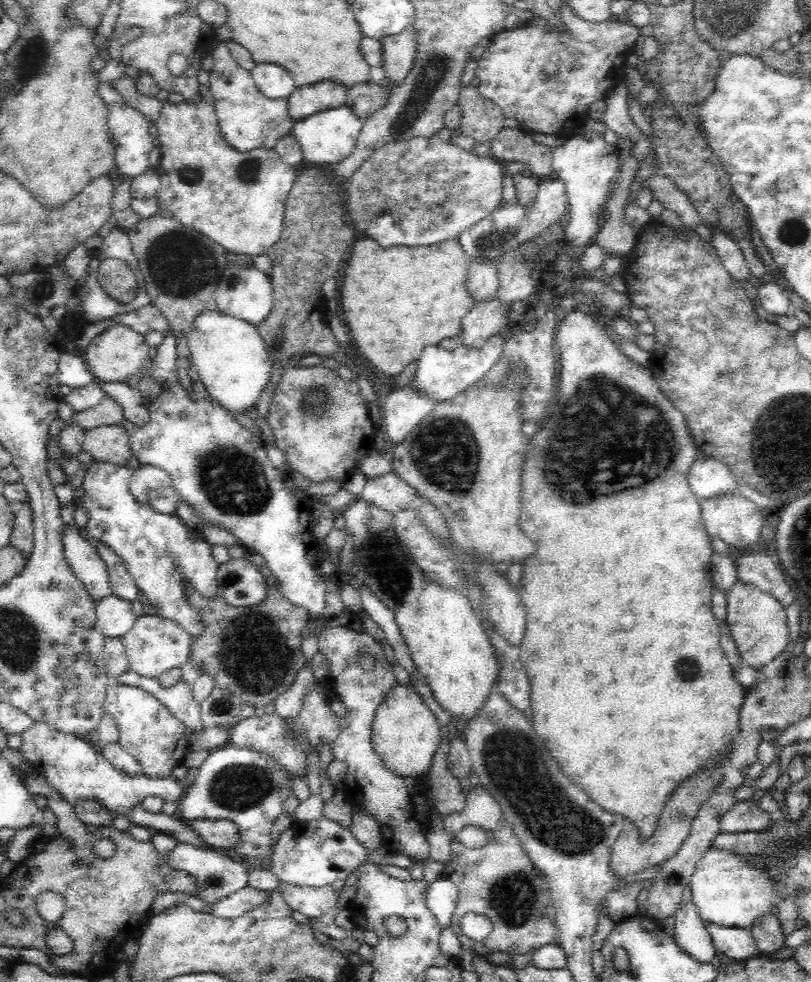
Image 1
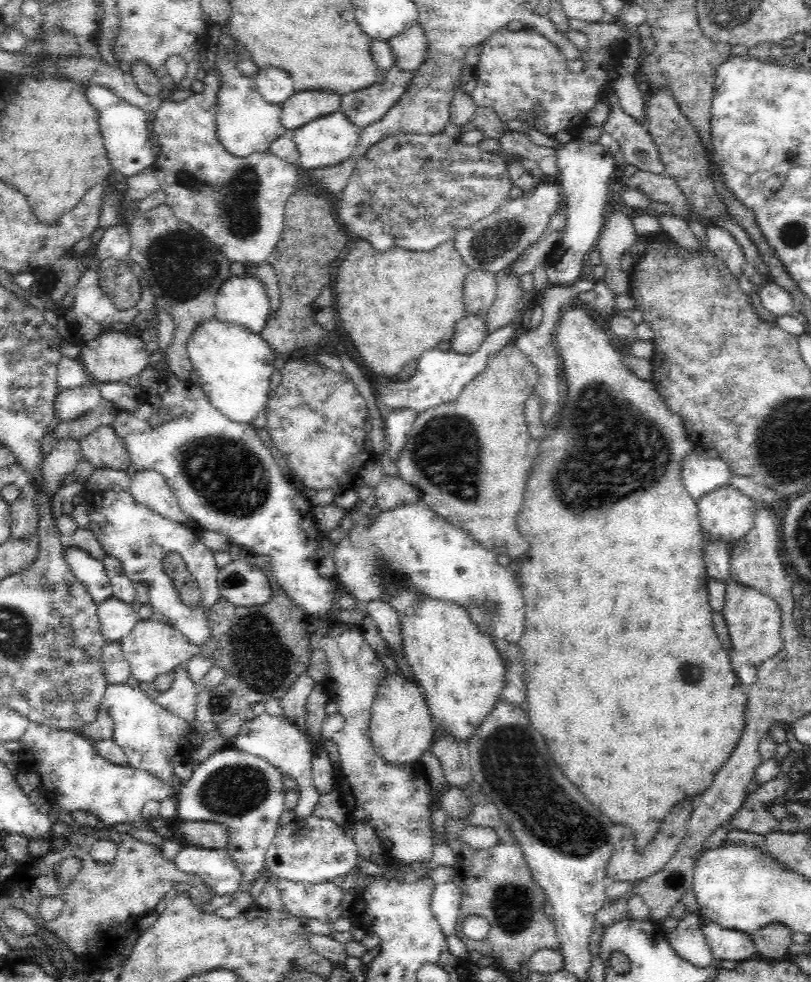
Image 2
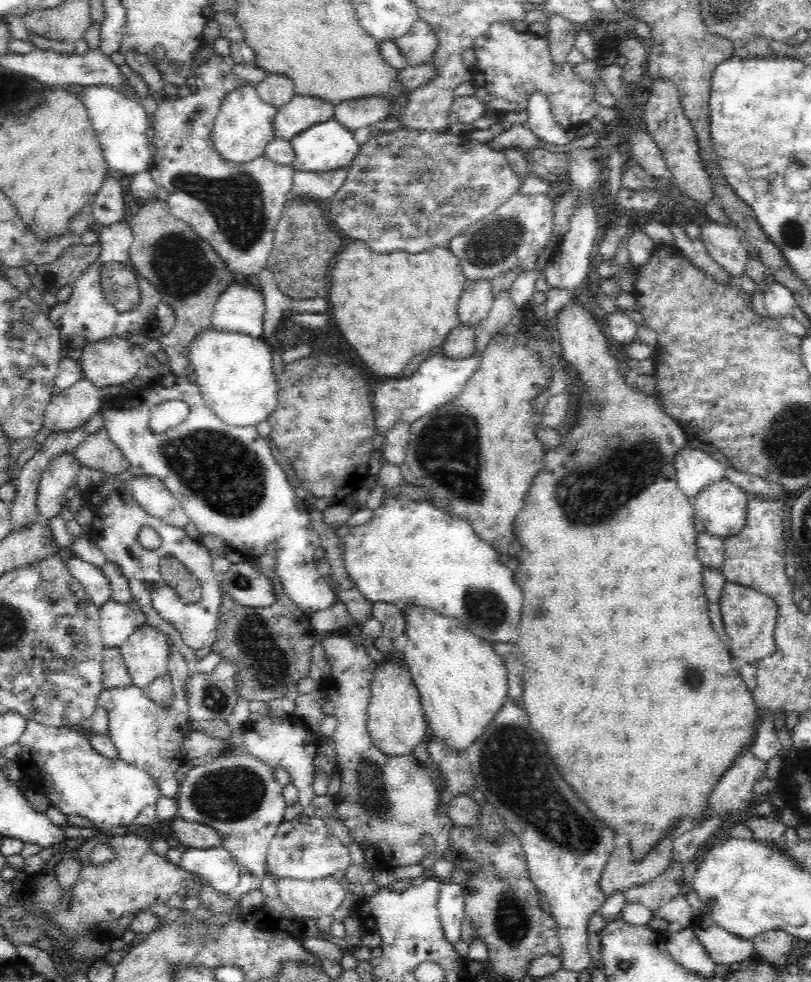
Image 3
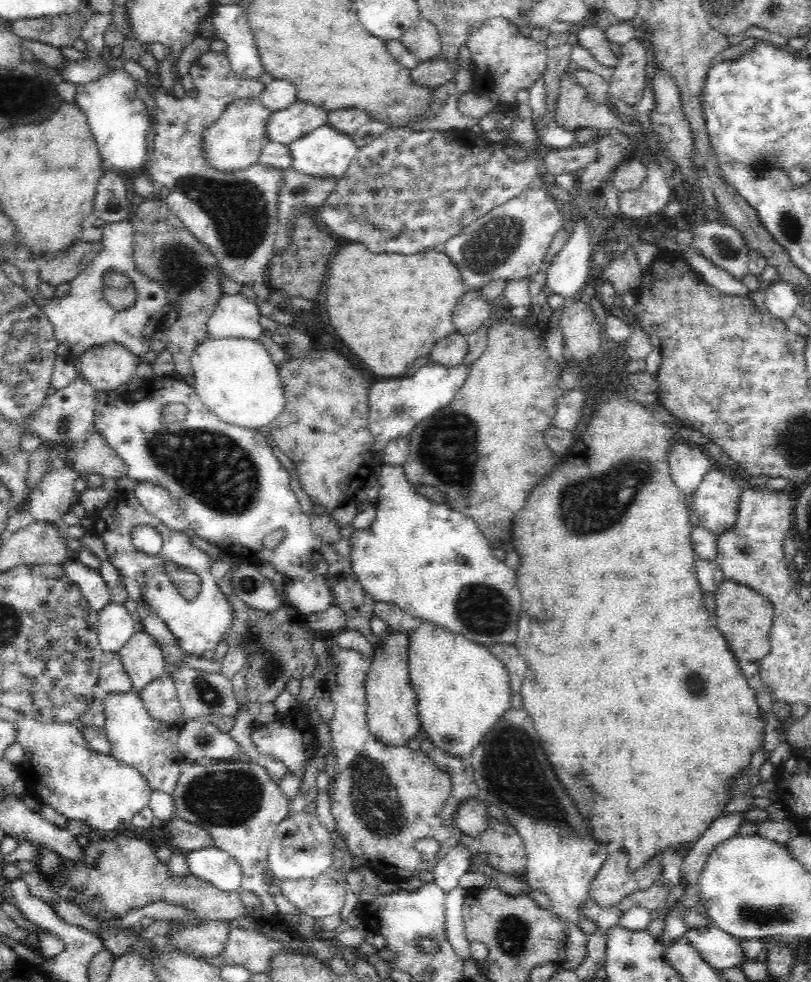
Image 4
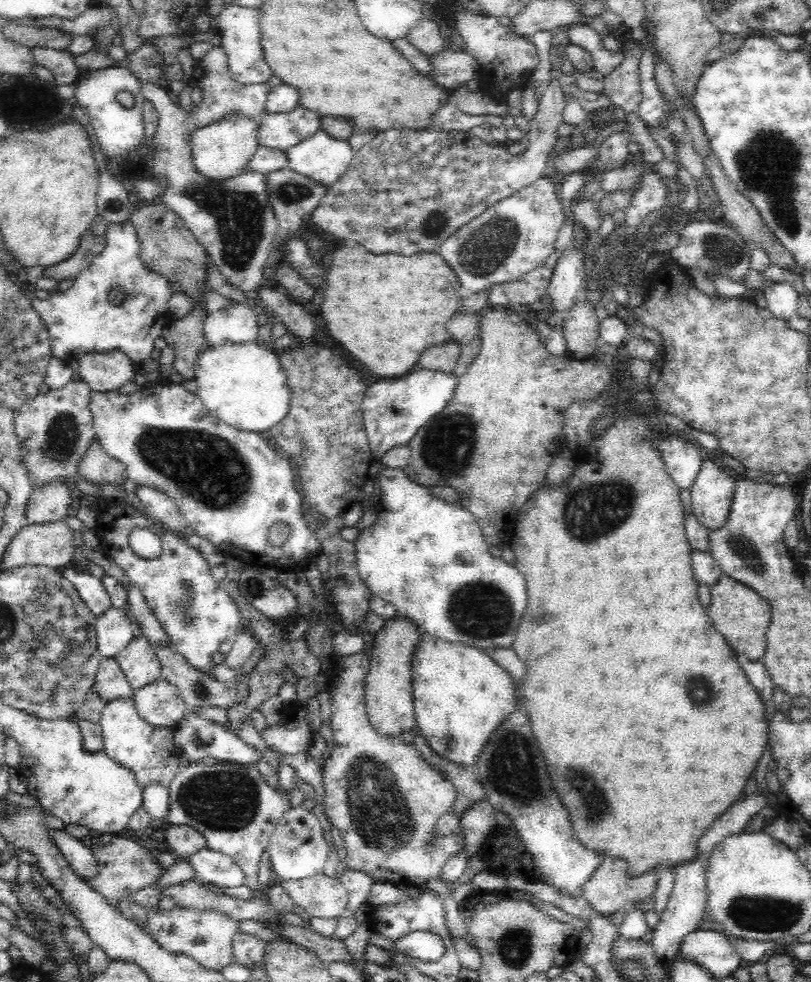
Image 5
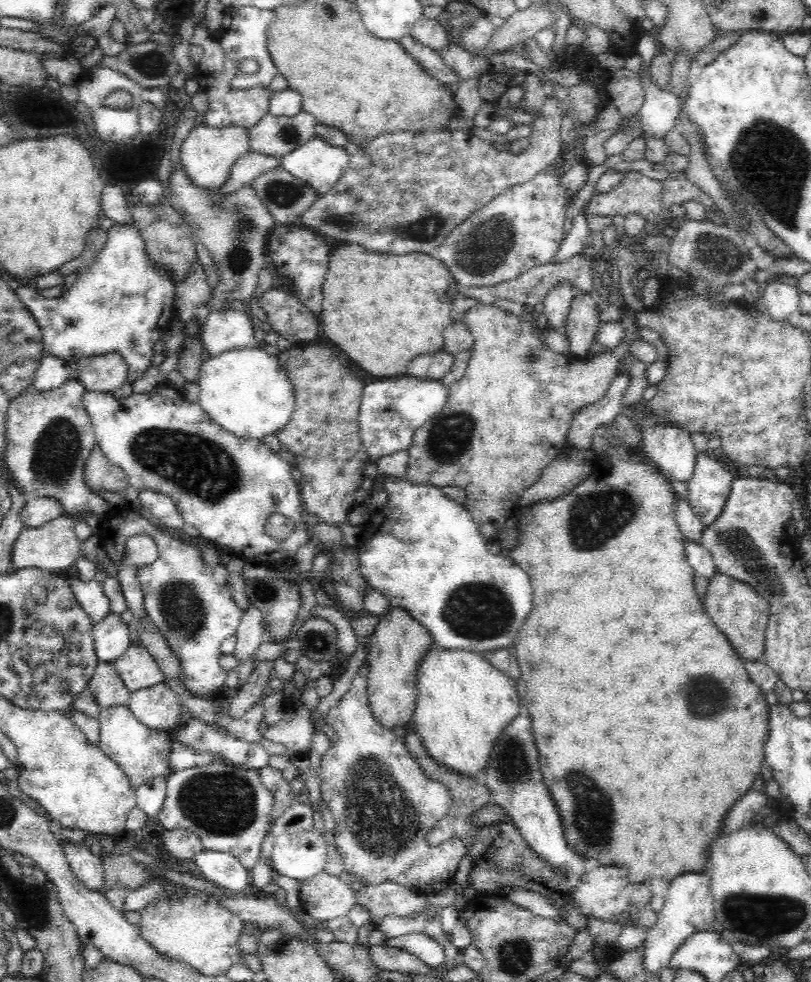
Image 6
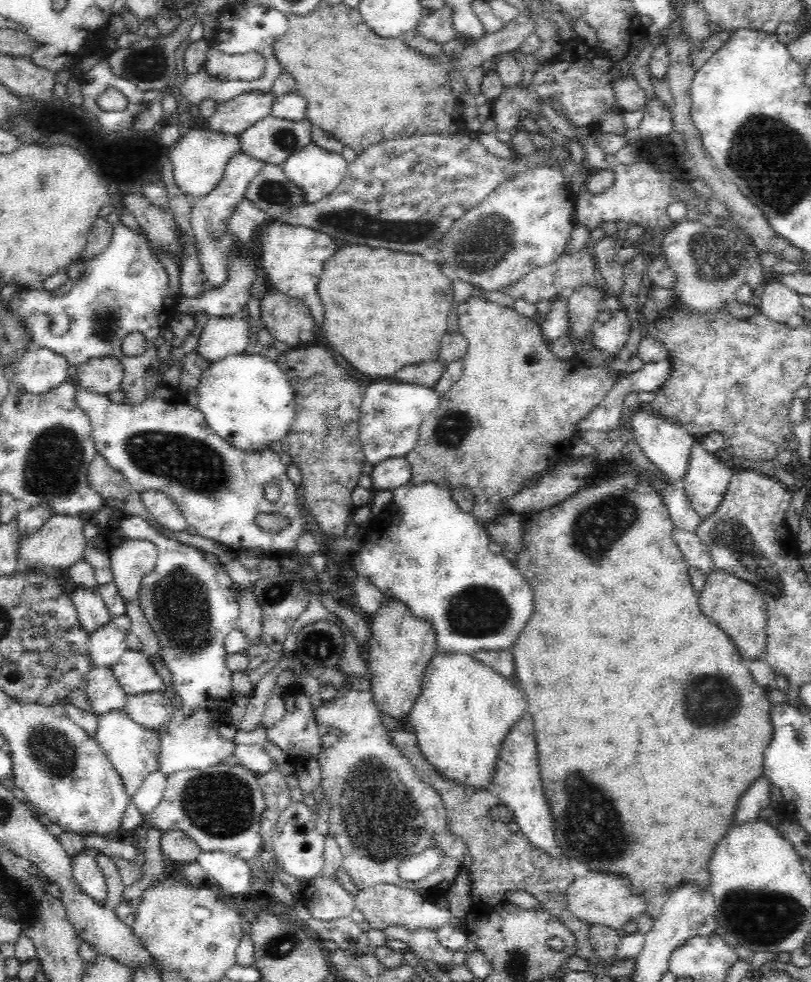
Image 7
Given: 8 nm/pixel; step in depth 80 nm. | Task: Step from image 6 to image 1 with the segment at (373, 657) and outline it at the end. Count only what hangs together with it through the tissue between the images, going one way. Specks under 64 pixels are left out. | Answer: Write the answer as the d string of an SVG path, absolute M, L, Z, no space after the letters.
M398 683L386 698L386 702L378 708L372 728L372 744L382 763L397 776L402 779L428 780L434 756L442 743L440 733L437 719L426 707L419 693Z

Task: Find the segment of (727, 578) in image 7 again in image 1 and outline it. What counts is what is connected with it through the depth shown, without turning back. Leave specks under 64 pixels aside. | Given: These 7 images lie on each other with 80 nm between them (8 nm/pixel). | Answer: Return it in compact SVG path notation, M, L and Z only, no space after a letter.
M738 581L727 594L727 627L744 664L764 668L787 647L789 630L785 608L769 593Z

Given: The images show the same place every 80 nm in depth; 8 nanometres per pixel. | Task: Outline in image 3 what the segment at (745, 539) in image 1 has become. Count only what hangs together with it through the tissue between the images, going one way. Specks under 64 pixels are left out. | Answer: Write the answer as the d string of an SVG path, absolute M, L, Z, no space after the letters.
M726 478L709 487L702 490L699 496L693 500L695 514L706 527L705 532L722 540L729 536L739 535L747 523L749 496Z

